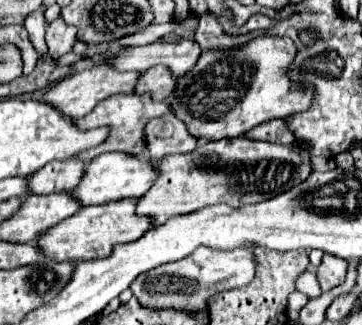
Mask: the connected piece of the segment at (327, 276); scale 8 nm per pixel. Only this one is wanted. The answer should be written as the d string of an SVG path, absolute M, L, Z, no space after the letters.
M324 254L322 264L316 270L316 276L318 276L318 282L320 282L322 292L332 290L334 286L338 286L338 284L344 282L344 276L346 276L346 260L340 260L336 256Z

